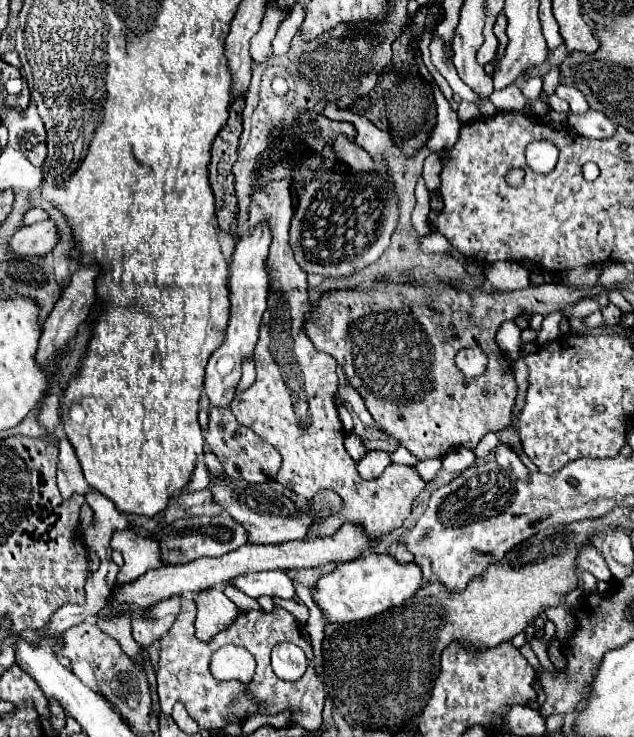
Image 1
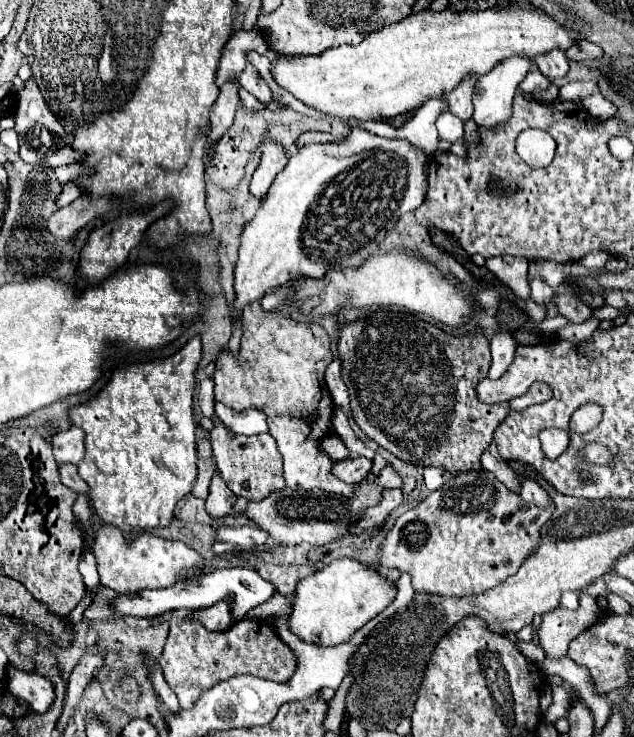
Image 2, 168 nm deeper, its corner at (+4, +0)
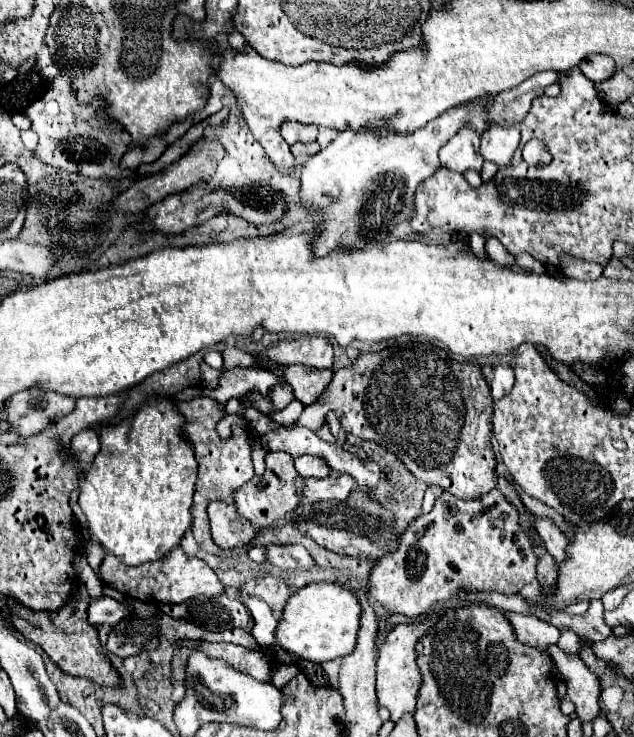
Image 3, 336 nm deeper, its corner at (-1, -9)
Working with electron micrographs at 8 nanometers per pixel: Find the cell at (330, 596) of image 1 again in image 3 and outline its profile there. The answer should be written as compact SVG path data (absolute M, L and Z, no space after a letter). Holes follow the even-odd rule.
M306 584L296 594L292 594L282 610L282 618L276 626L276 644L280 644L290 654L310 660L310 662L326 662L334 658L342 658L352 652L356 646L358 632L358 614L360 604L352 590L342 588L340 584Z

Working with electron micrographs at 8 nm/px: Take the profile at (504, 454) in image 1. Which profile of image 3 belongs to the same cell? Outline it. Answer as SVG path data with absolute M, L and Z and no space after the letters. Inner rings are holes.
M536 518L536 530L540 534L540 538L544 540L548 552L556 558L556 562L564 562L566 556L566 546L568 546L568 538L554 526L552 520L548 518Z

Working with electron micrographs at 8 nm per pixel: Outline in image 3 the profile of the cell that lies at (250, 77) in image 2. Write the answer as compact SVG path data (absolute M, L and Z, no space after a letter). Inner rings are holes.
M284 124L282 136L290 144L294 142L312 142L318 136L318 126L302 126L302 124Z

